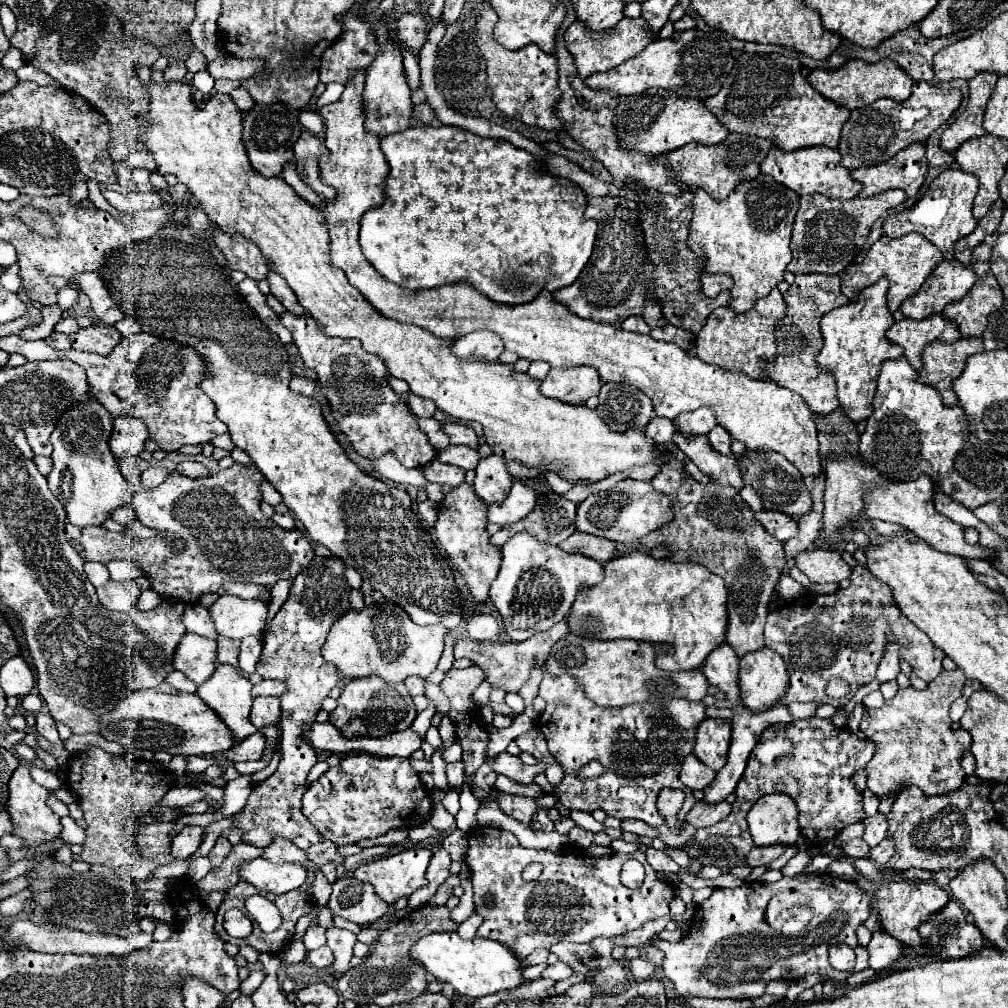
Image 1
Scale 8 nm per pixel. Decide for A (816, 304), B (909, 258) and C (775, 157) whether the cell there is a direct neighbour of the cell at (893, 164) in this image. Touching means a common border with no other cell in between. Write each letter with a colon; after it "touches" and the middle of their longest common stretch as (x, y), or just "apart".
A: apart
B: apart
C: touches (856, 180)

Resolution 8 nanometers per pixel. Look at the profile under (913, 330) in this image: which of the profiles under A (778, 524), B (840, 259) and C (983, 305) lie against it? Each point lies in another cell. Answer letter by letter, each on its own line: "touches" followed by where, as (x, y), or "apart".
A: apart
B: apart
C: touches (954, 322)

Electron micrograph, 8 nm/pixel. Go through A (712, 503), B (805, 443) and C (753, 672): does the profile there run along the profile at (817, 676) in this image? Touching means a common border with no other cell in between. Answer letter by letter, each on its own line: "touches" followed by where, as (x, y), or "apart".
A: touches (763, 627)
B: apart
C: touches (785, 667)

